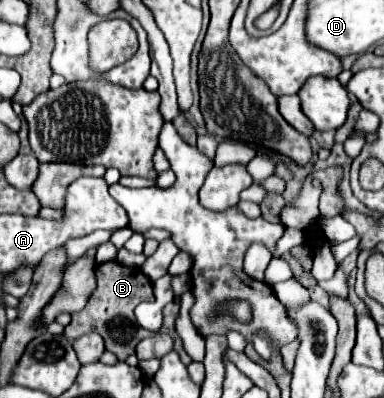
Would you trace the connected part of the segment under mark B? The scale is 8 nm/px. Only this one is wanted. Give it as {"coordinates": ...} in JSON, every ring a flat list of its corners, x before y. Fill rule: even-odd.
{"coordinates":[[117,261,101,263,97,265,97,289,91,295,87,307,71,315,71,323,65,327,65,337,73,343,77,337,95,331,105,339,107,351,115,353,117,359,125,361,135,351,135,345,149,335,149,331,137,325,133,309,141,301,153,301,153,299,155,297,153,297,151,281,139,267,125,267]]}

